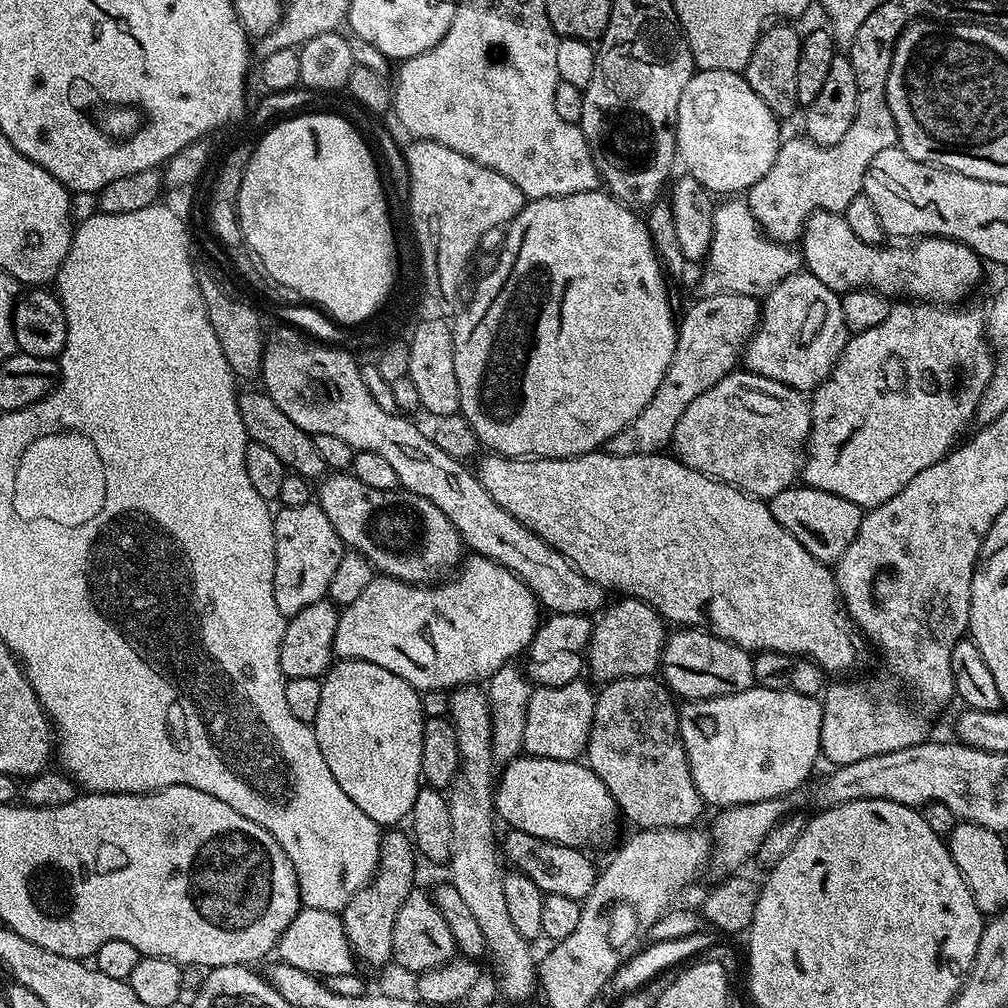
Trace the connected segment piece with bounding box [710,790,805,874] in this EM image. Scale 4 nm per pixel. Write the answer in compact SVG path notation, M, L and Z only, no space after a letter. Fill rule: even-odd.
M797 790L789 796L779 796L773 800L750 802L749 804L731 804L729 808L721 808L715 813L710 827L710 864L716 867L720 874L732 874L743 866L747 860L751 861L756 855L758 846L766 839L766 834L774 830L778 821L785 816L795 813L796 808L804 800L805 793Z

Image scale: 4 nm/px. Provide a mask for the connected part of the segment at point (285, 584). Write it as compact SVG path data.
M319 503L306 506L281 507L275 513L272 529L274 530L274 602L278 602L278 610L286 618L298 615L306 606L314 606L314 602L325 599L328 587L334 578L334 570L338 570L338 562L342 562L346 545L340 541L338 530L330 526L330 518L320 509Z

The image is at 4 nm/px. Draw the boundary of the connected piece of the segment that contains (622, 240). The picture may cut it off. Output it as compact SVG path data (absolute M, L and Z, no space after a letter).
M597 190L570 194L558 198L528 200L523 210L509 221L502 250L490 273L476 286L468 304L452 322L454 342L454 370L458 379L460 415L464 416L474 430L481 445L489 453L509 458L543 458L545 460L570 460L585 456L587 452L603 449L622 426L634 422L646 402L654 398L654 390L666 374L666 366L674 358L674 346L678 331L677 313L672 313L668 301L668 284L664 269L652 245L648 225L640 220L635 211L627 208L621 200L615 200L607 191Z

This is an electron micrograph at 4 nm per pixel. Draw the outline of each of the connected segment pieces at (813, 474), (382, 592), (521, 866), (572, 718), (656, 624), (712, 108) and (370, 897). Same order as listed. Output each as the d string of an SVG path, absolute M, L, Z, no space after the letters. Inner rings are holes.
M896 302L892 304L886 322L878 322L878 326L870 326L870 330L849 335L848 345L842 350L832 375L827 380L823 380L810 396L812 430L808 435L802 469L802 480L807 487L838 494L838 498L846 498L846 502L854 502L861 510L871 510L894 498L894 494L898 494L898 490L902 490L906 482L910 482L910 478L922 474L926 466L934 466L934 462L938 462L952 451L954 445L961 439L960 431L968 423L970 425L973 423L976 407L990 382L994 367L992 348L986 337L985 317L981 313L979 316L972 308L960 307L964 306L941 306L936 302Z
M468 554L463 557L462 563L459 565L455 575L445 579L443 582L437 583L435 586L407 584L401 580L395 580L392 576L377 575L370 582L370 586L366 586L366 590L362 590L359 598L354 598L354 602L343 605L340 617L338 618L338 630L334 630L334 646L332 651L342 660L374 662L374 666L382 666L382 670L390 670L390 674L398 674L398 678L402 678L408 685L419 690L421 693L438 690L439 688L451 690L459 688L461 684L480 684L481 682L486 682L504 664L515 661L517 659L515 656L519 652L521 655L528 645L532 643L536 629L542 623L540 612L542 613L542 608L536 596L513 572L503 568L496 560L491 560L485 556Z
M511 830L505 831L505 833L505 836L502 836L503 859L505 861L508 859L515 871L526 874L526 878L530 878L530 882L534 882L534 886L538 886L541 892L545 894L562 894L565 898L574 898L583 902L590 894L590 890L594 890L598 875L598 864L595 864L590 857L586 856L588 854L585 851L579 848L571 848L565 844L555 844L542 838L534 838L534 834Z
M581 678L566 682L566 686L540 686L533 691L526 710L523 751L527 755L555 760L580 760L587 753L596 705L596 692L591 686L587 679Z
M620 598L617 604L609 603L607 607L599 613L598 619L592 626L592 637L588 640L586 649L586 668L593 681L607 682L610 680L620 680L624 676L651 676L659 669L660 655L664 649L666 639L666 621L663 616L659 616L655 610L646 602L631 598Z
M698 70L693 73L690 82L682 90L681 101L678 102L676 148L679 163L684 164L683 169L687 175L697 178L698 182L715 195L732 196L746 192L777 160L777 152L782 143L779 124L779 117L753 92L753 88L741 73Z
M388 830L380 837L380 857L376 875L367 888L358 890L350 898L343 910L342 919L346 938L352 947L353 957L372 968L380 968L392 960L392 943L394 942L394 918L402 910L402 902L414 890L416 880L416 860L418 853L410 839L409 833Z

